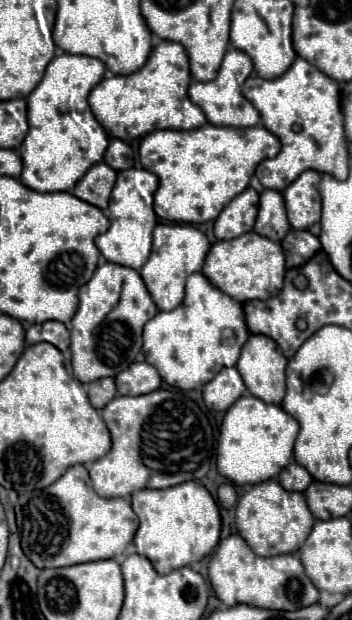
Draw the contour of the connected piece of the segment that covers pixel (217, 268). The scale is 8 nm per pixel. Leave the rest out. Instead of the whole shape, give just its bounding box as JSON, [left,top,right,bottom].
[202,231,286,303]

